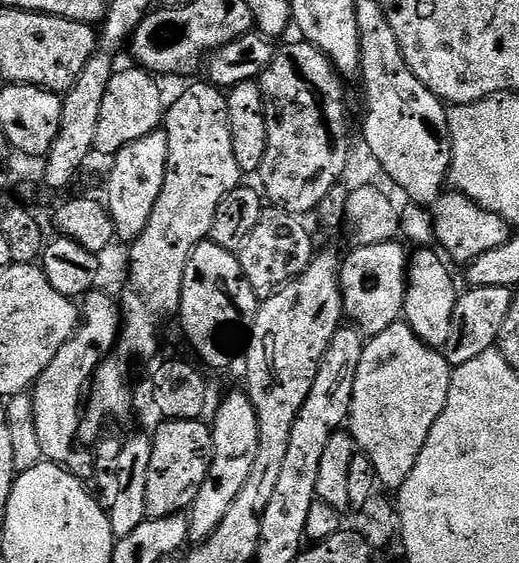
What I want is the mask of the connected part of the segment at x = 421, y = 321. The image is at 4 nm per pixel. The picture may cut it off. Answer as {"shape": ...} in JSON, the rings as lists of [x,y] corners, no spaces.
{"shape":[[[430,247],[419,248],[415,250],[409,258],[403,318],[406,324],[412,327],[413,333],[417,335],[420,340],[425,342],[426,345],[440,349],[448,339],[449,324],[451,322],[452,311],[455,309],[455,303],[458,298],[458,290],[456,291],[454,279],[445,265],[447,262],[440,253],[438,255],[432,250],[433,248]]]}

